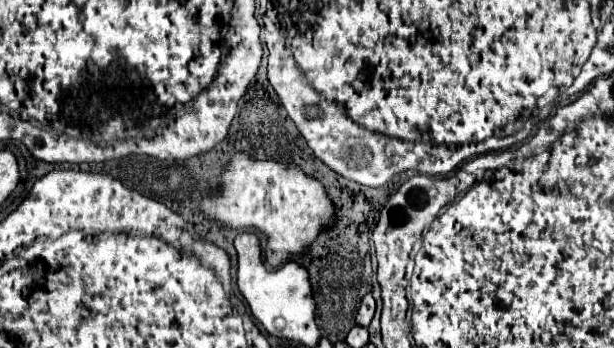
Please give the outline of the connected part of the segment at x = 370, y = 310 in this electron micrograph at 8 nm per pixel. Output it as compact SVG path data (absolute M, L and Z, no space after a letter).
M365 295L361 299L361 305L359 305L359 311L357 311L357 325L365 325L369 327L371 319L373 319L373 313L375 313L375 299L373 295Z

